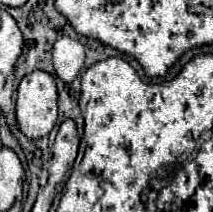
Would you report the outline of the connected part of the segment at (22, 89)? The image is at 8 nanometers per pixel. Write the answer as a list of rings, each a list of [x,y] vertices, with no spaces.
[[[45,71],[25,75],[17,87],[17,127],[29,139],[51,133],[57,121],[57,85]]]

